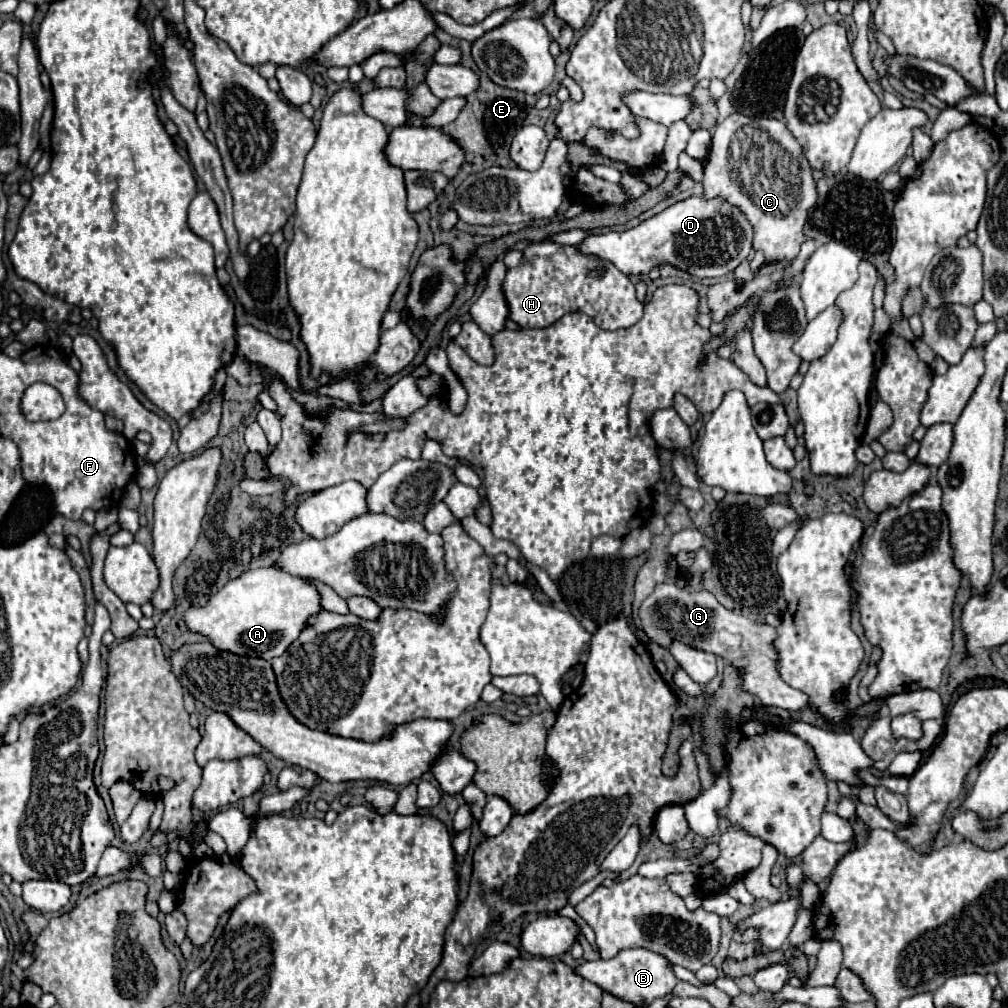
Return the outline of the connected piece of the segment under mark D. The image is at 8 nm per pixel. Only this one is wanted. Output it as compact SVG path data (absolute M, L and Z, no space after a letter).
M691 195L629 231L591 235L577 249L585 255L609 259L625 275L647 275L651 269L669 263L697 279L707 279L735 271L735 267L739 267L751 253L751 241L753 227L743 211L721 197L705 199Z

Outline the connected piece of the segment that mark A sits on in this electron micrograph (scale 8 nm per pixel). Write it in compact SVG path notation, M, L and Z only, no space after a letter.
M263 567L231 579L203 607L189 607L183 613L183 621L191 633L201 633L219 651L245 657L259 655L269 661L283 655L305 627L307 617L319 611L319 593L307 579L285 575L275 567Z

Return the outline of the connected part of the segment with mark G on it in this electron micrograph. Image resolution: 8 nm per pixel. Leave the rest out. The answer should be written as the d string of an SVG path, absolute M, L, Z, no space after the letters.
M659 583L655 591L641 603L639 619L649 641L663 649L669 649L669 645L677 639L689 647L713 653L729 661L741 677L743 691L755 695L761 705L773 705L787 711L799 711L807 707L805 695L783 683L783 679L777 675L777 669L773 667L777 655L773 655L773 647L769 647L769 643L777 637L775 627L743 615L735 615L733 611L725 609L713 593L705 589L687 591L675 583Z

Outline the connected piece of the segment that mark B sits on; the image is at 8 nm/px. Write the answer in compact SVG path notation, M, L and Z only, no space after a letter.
M633 947L633 949L625 949L621 951L617 957L609 959L609 961L585 961L583 965L577 965L573 969L577 975L581 975L583 979L599 985L603 991L609 991L611 995L617 995L621 999L629 999L631 1003L639 1005L639 1001L643 999L647 1005L673 991L673 987L677 985L677 977L673 973L673 965L667 957L663 957L661 953L655 953L647 947Z

